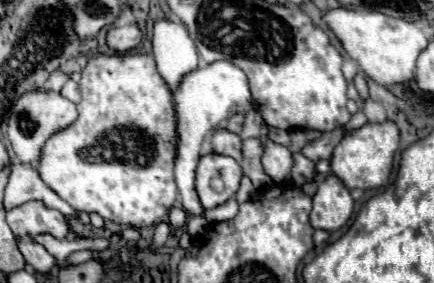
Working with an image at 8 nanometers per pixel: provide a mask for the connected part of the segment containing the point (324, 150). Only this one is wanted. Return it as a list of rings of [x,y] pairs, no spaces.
[[[336,129],[336,131],[330,131],[330,133],[322,133],[320,139],[308,143],[302,147],[302,155],[306,155],[308,159],[312,161],[320,161],[320,159],[330,159],[334,147],[338,145],[338,141],[342,139],[344,135],[344,129]]]

